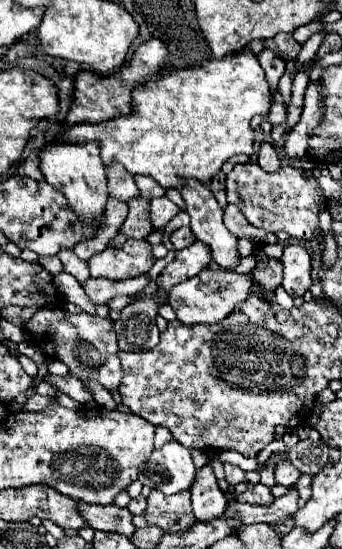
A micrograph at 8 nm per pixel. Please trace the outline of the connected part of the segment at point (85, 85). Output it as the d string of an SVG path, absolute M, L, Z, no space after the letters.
M149 39L135 49L129 63L119 67L111 75L99 75L95 71L79 71L75 75L73 103L71 103L71 109L69 109L67 117L63 119L63 123L65 125L77 125L83 121L99 123L99 121L115 119L119 115L127 115L127 111L131 113L131 89L133 89L133 85L143 83L151 75L159 73L165 57L167 57L167 47L159 39Z

